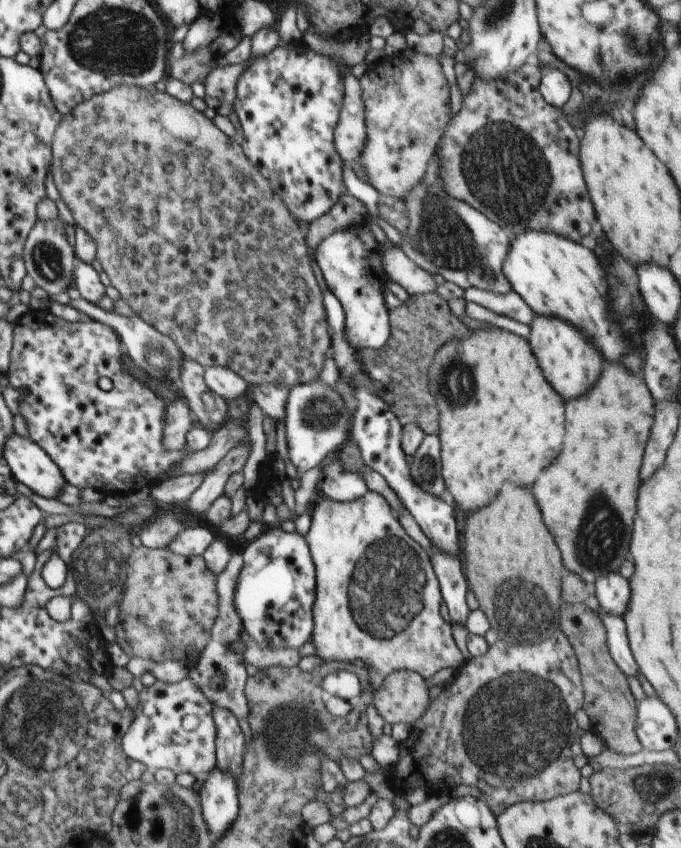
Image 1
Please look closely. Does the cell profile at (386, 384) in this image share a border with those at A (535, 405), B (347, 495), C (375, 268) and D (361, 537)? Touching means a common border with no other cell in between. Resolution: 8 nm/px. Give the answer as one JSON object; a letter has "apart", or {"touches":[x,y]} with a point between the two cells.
{"A":{"touches":[428,379]},"B":"apart","C":{"touches":[387,338]},"D":"apart"}

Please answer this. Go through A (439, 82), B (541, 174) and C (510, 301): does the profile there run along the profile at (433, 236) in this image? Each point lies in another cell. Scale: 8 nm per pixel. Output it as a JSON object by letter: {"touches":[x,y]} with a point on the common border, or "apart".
{"A":{"touches":[411,189]},"B":{"touches":[474,208]},"C":{"touches":[488,290]}}

